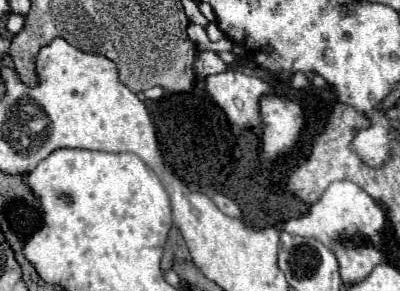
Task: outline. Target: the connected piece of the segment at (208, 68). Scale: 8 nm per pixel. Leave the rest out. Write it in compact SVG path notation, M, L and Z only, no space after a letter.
M198 51L194 69L196 69L196 75L198 75L198 77L208 77L208 75L224 73L224 71L226 71L226 65L224 65L224 61L218 57L216 51Z

